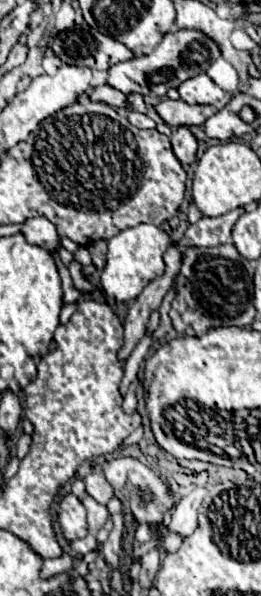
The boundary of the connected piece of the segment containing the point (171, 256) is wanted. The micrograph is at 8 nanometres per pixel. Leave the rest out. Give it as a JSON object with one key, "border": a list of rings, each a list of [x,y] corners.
{"border":[[[172,245],[166,251],[164,261],[166,261],[164,277],[158,277],[152,283],[148,283],[144,287],[144,291],[128,307],[128,315],[126,315],[126,321],[124,321],[124,345],[118,351],[118,359],[122,363],[136,349],[138,341],[146,335],[146,325],[148,325],[151,312],[159,309],[162,297],[172,287],[176,273],[180,271],[180,251],[178,251],[176,245]]]}

